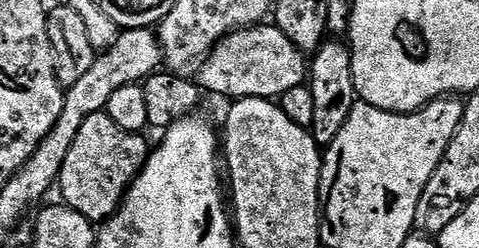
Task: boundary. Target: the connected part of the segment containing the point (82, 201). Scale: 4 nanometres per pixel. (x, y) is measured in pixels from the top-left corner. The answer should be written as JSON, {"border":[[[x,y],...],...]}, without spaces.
{"border":[[[104,111],[91,115],[91,119],[79,127],[59,178],[60,200],[71,206],[79,215],[94,223],[104,223],[117,212],[125,193],[134,179],[141,174],[146,159],[149,158],[151,145],[140,133],[123,131]]]}

